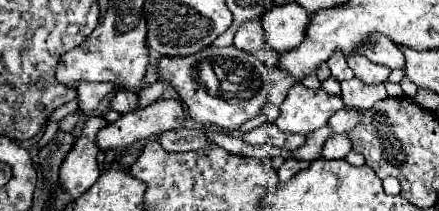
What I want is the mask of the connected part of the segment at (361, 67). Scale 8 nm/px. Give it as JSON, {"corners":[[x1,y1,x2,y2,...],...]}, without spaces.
{"corners":[[350,54,350,56,346,56,346,62,354,70,354,74,366,84,378,84,378,82,388,80,388,74,390,74,388,66,374,64,368,58,364,58,362,54]]}

